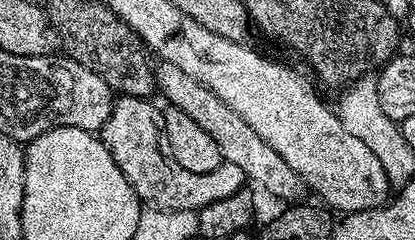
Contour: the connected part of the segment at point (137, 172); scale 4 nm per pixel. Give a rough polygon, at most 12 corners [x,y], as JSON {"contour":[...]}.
{"contour":[[122,94],[99,132],[142,204],[198,212],[246,186],[238,165],[191,173],[153,107]]}

